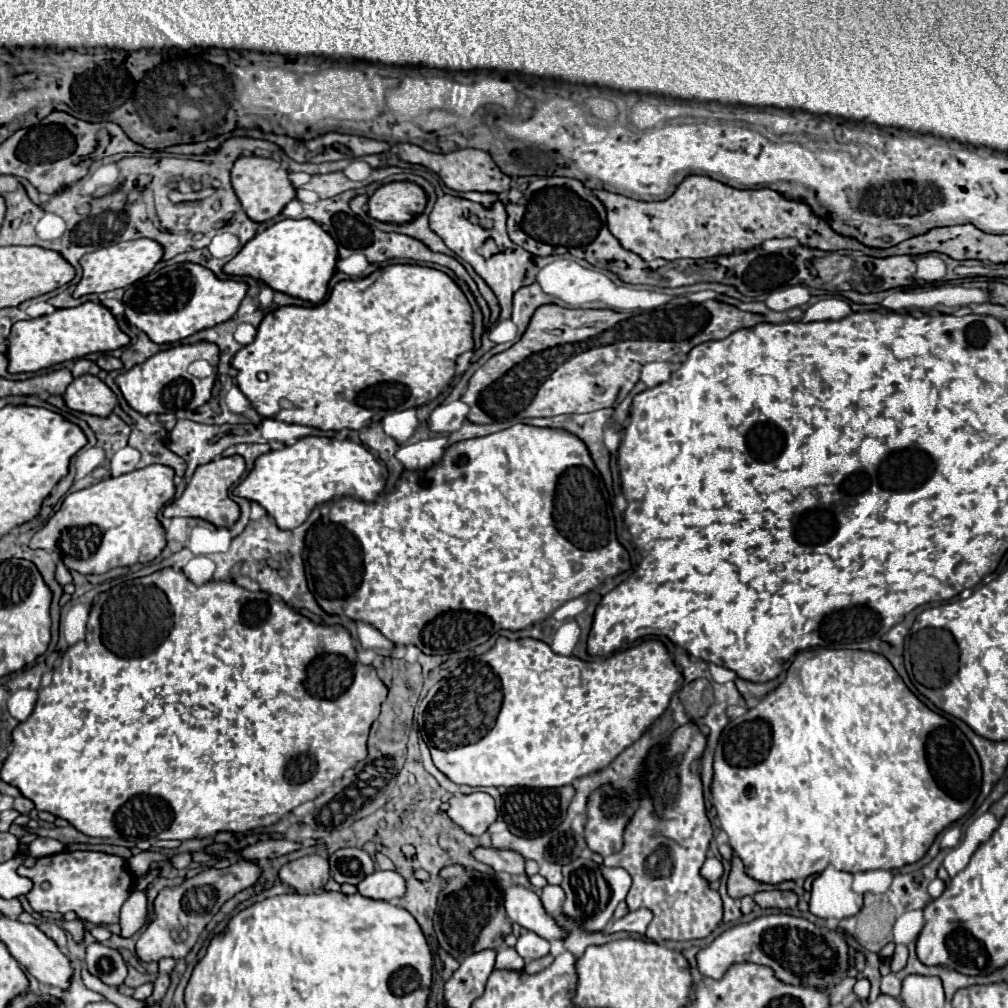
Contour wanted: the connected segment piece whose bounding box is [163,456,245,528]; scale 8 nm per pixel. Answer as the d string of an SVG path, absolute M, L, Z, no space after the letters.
M219 456L203 466L199 466L191 478L191 482L187 484L185 492L181 494L181 498L175 498L173 502L169 502L163 508L163 516L165 518L175 518L175 516L193 516L193 518L203 518L215 526L223 526L223 528L231 528L237 518L239 518L239 506L229 498L229 488L241 478L241 474L245 472L245 460L241 456Z

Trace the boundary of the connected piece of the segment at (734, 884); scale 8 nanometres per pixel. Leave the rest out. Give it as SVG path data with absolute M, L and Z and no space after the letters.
M733 856L731 860L731 872L729 872L729 880L727 880L727 890L729 890L729 896L739 900L743 896L753 896L755 892L761 892L761 890L769 890L773 886L767 886L763 882L757 882L753 878L749 878L745 874L745 868L743 868L743 862Z

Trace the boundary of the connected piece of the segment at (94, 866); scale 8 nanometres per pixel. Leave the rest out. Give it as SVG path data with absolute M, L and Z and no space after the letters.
M61 852L57 856L39 858L33 868L19 866L19 876L25 876L33 882L27 900L35 906L37 912L59 912L65 914L69 910L77 912L79 918L89 920L91 924L115 924L119 922L119 910L127 896L133 890L135 876L125 868L125 860L119 856L103 854L103 852Z

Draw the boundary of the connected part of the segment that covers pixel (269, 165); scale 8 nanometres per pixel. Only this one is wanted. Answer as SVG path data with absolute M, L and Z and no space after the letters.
M239 156L231 170L231 184L243 210L255 222L265 222L275 218L285 208L285 204L295 198L295 188L287 178L287 170L283 170L281 164L271 158Z

